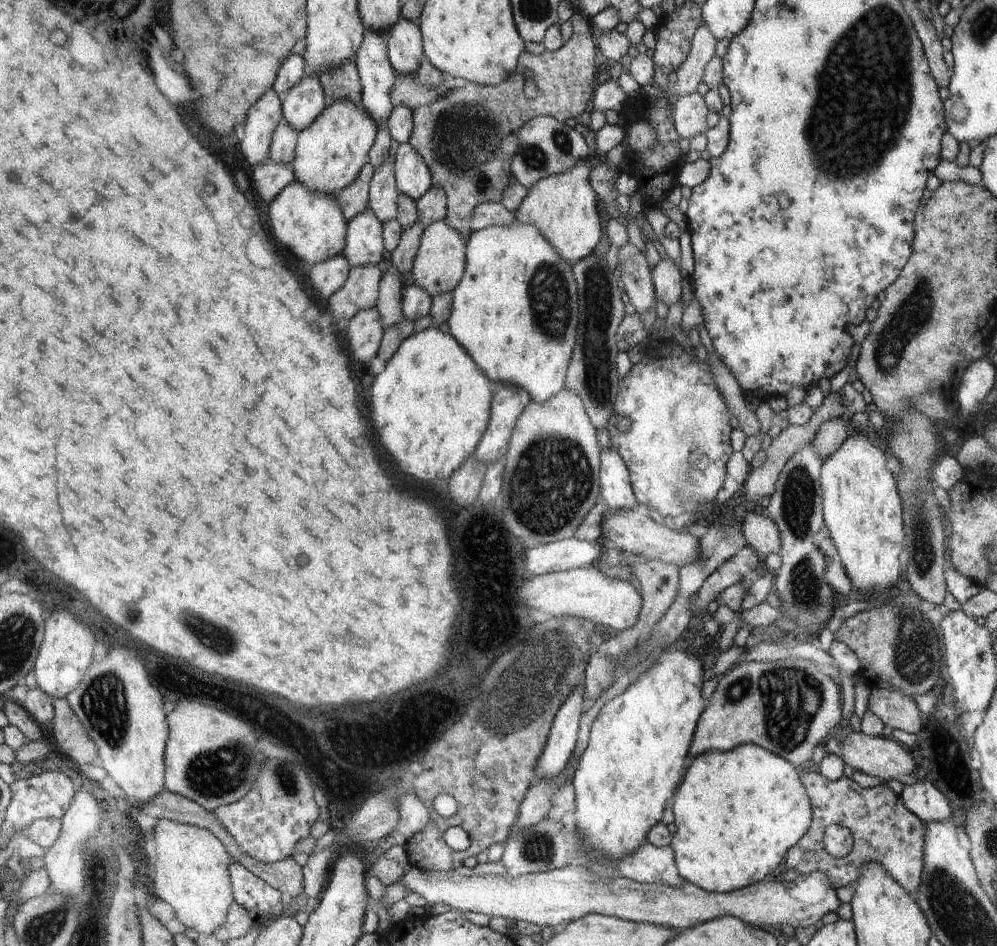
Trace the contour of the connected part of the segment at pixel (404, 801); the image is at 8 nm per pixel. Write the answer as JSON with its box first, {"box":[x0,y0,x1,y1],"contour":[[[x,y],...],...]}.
{"box":[389,793,429,846],"contour":[[[414,793],[400,794],[396,798],[399,821],[389,836],[404,846],[416,833],[425,829],[429,823],[429,812]]]}

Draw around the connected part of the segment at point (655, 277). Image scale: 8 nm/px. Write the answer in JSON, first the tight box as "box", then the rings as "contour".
{"box":[651,258,682,306],"contour":[[[667,258],[661,260],[651,270],[653,287],[656,293],[656,300],[664,302],[666,306],[674,306],[681,299],[682,276],[680,268]]]}

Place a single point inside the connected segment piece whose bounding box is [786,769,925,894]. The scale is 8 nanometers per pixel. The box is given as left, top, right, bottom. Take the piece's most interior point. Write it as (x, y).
(884, 831)

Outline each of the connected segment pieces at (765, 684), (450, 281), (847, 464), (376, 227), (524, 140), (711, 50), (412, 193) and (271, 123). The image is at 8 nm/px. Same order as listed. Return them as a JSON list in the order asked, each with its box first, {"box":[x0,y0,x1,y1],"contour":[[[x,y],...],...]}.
[{"box":[688,659,845,767],"contour":[[[766,659],[758,662],[737,663],[727,672],[719,674],[718,685],[707,700],[706,708],[698,719],[688,761],[710,751],[731,751],[743,744],[757,744],[795,767],[808,762],[818,744],[829,742],[835,729],[845,724],[840,708],[841,694],[837,680],[820,672],[806,660],[784,660],[770,664]]]},{"box":[408,219,466,297],"contour":[[[445,219],[428,225],[423,229],[420,246],[413,260],[413,270],[408,280],[424,289],[431,297],[452,293],[465,271],[466,247],[461,234],[456,232]]]},{"box":[820,433,905,592],"contour":[[[850,433],[841,447],[832,453],[821,468],[820,484],[823,500],[823,517],[830,530],[830,536],[839,554],[839,559],[852,586],[858,592],[878,592],[894,586],[903,574],[898,561],[900,552],[905,550],[905,534],[902,522],[903,506],[894,474],[886,466],[886,456],[881,447],[872,444],[865,433]]]},{"box":[342,206,387,268],"contour":[[[369,206],[363,213],[352,217],[347,224],[345,247],[342,254],[349,262],[350,268],[363,267],[364,265],[383,266],[387,253],[383,245],[383,224],[376,218]]]},{"box":[511,116,590,189],"contour":[[[551,116],[530,119],[519,130],[519,143],[521,145],[511,162],[511,171],[514,180],[527,189],[544,177],[567,173],[578,161],[590,160],[584,137],[570,125]]]},{"box":[666,22,717,98],"contour":[[[702,22],[691,40],[691,51],[688,58],[677,70],[678,80],[675,86],[669,86],[666,92],[671,98],[677,98],[697,92],[698,85],[704,81],[705,68],[715,55],[717,38],[708,30],[706,23]]]},{"box":[392,142,432,202],"contour":[[[409,142],[393,148],[392,161],[400,195],[409,196],[416,202],[432,188],[430,171]]]},{"box":[240,89,283,166],"contour":[[[273,89],[266,91],[258,99],[258,102],[256,102],[252,108],[248,109],[247,117],[244,122],[244,139],[240,144],[240,148],[242,154],[245,156],[246,162],[248,162],[250,166],[258,166],[268,159],[271,140],[282,117],[283,110],[280,99],[278,99],[278,95]]]}]

